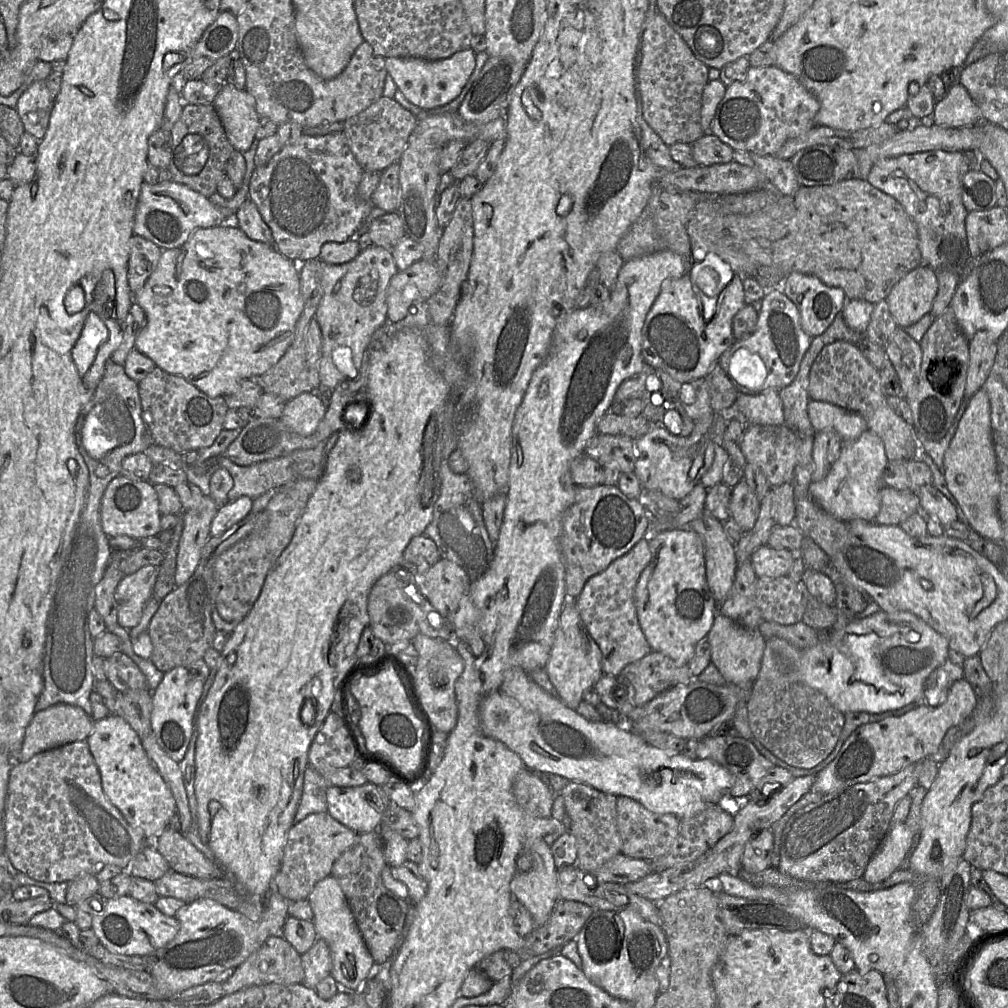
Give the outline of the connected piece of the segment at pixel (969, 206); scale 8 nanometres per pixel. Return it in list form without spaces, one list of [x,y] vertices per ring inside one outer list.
[[[972,167],[962,179],[962,202],[968,212],[997,206],[995,181],[977,167]]]

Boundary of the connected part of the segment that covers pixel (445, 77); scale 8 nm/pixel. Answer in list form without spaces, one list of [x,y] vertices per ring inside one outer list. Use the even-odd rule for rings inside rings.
[[[466,49],[442,60],[388,57],[385,58],[385,67],[397,89],[412,104],[423,110],[430,110],[449,103],[460,94],[475,68],[475,53],[471,49]]]

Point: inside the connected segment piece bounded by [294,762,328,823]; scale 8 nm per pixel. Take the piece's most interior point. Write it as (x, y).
(313, 800)

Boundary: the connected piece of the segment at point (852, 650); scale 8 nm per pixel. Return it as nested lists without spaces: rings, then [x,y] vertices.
[[[883,610],[854,620],[840,630],[820,633],[818,643],[802,651],[801,680],[823,693],[830,703],[844,713],[873,714],[914,704],[929,675],[948,658],[949,643],[920,617],[908,611],[888,613]]]

